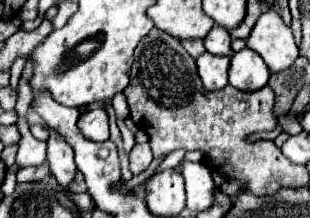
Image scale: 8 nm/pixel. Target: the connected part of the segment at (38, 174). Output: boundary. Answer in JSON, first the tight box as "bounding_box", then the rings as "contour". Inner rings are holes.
{"bounding_box":[17,162,51,182],"contour":[[[43,162],[41,166],[27,166],[21,168],[17,174],[17,182],[37,182],[37,180],[45,180],[51,174],[49,164]]]}

